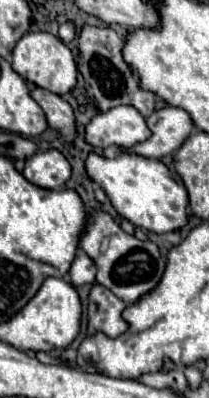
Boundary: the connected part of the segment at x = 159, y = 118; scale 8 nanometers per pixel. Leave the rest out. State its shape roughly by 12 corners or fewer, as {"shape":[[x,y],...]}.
{"shape":[[163,107],[147,117],[151,137],[121,149],[161,159],[181,147],[193,123],[187,111]]}

